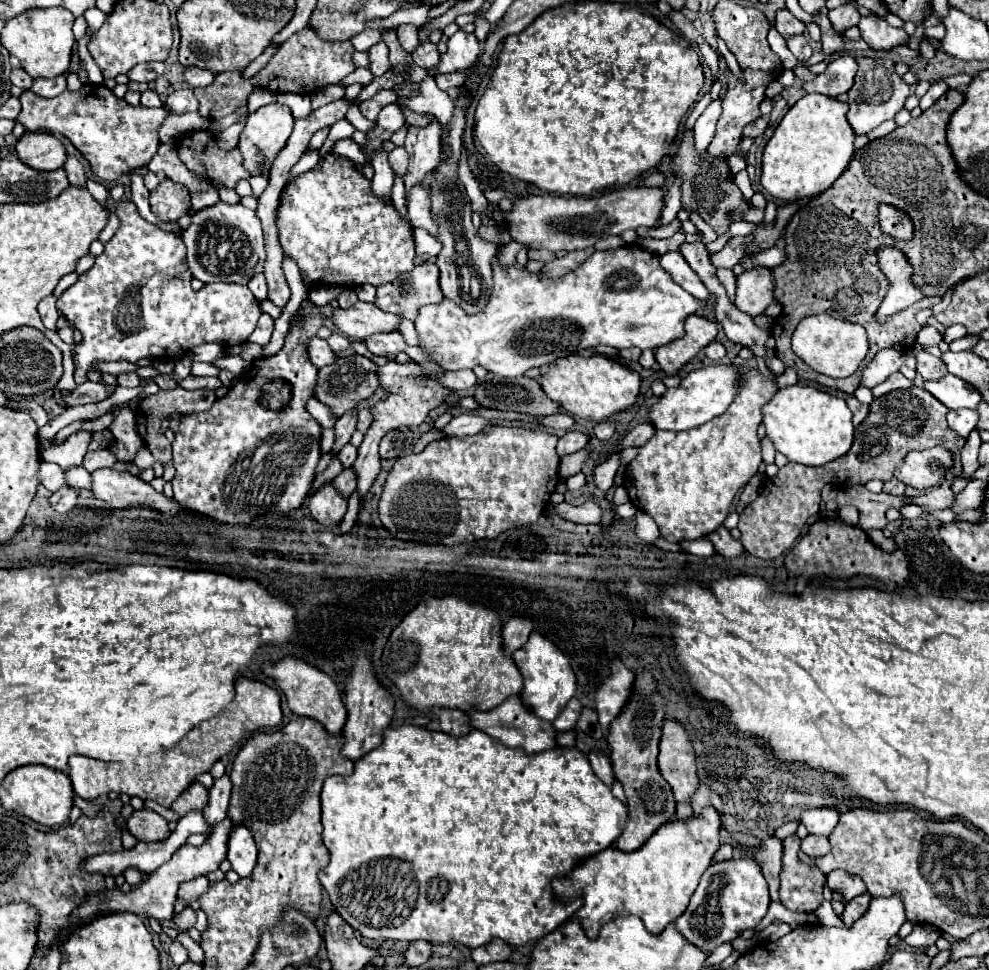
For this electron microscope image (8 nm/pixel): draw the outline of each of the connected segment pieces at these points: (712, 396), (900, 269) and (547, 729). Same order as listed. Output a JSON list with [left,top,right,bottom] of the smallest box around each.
[[648,364,740,430],[878,246,922,320],[468,696,556,754]]

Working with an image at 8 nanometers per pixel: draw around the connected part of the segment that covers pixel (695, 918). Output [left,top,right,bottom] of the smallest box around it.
[674,858,768,954]

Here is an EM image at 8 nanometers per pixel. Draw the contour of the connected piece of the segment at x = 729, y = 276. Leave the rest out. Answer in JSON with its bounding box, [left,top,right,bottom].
[718,268,736,298]

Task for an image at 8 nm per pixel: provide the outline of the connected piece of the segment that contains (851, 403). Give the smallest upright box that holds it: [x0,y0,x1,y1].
[846,396,868,426]

